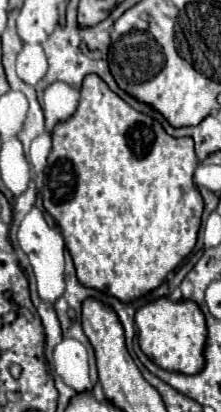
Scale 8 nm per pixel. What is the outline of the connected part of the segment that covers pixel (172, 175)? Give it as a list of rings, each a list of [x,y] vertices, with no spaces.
[[[89,75],[83,81],[75,115],[65,123],[57,123],[51,135],[53,151],[45,169],[43,207],[63,233],[79,283],[117,297],[123,303],[145,297],[177,269],[197,241],[203,199],[193,185],[197,157],[191,137],[175,139],[167,135],[155,119],[129,107],[97,75]]]

